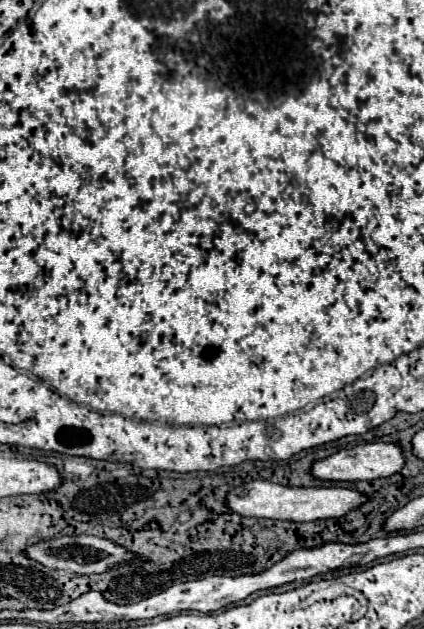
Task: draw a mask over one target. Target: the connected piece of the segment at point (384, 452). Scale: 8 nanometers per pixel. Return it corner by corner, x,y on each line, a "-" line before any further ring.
363,443
353,449
341,449
339,453
317,461
311,469
311,473
317,479
327,481
359,481
359,479
379,479
379,477
391,477
393,473
399,473
405,463
403,451
395,443

